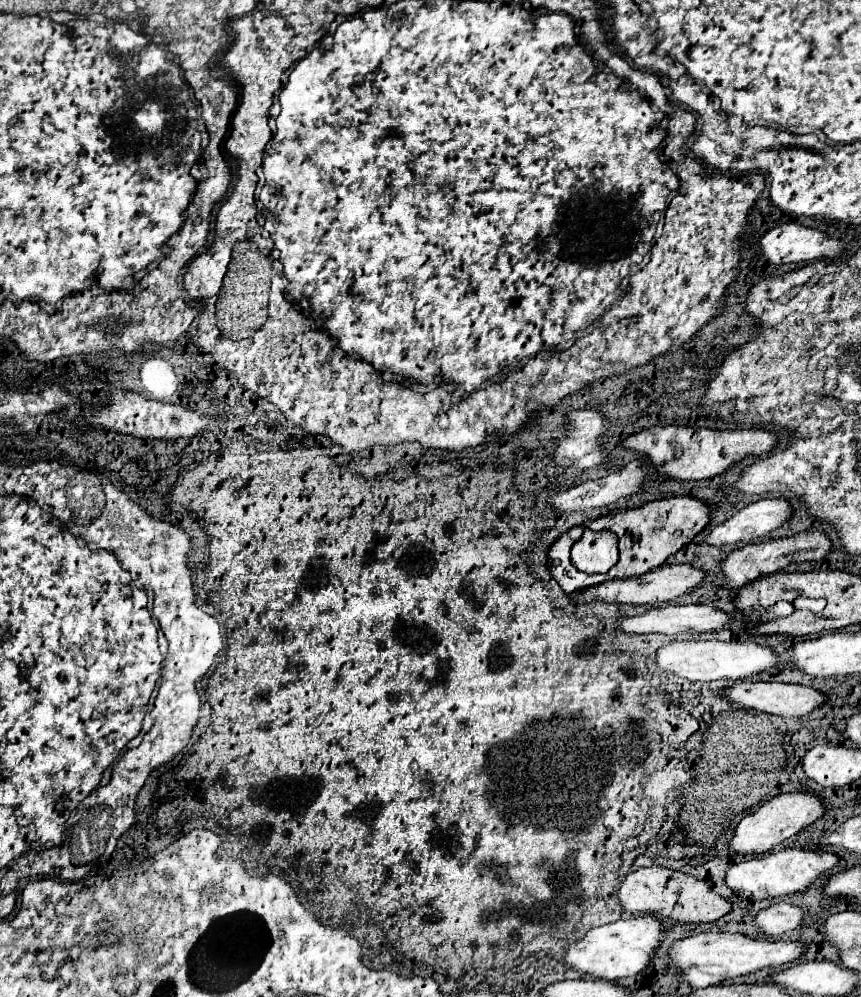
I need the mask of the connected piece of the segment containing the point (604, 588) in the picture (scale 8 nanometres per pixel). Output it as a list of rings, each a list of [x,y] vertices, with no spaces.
[[[675,564],[675,566],[663,566],[659,570],[647,572],[639,578],[625,578],[625,580],[609,580],[603,582],[599,586],[587,588],[585,592],[575,594],[575,602],[591,602],[591,600],[605,600],[605,602],[627,602],[627,604],[661,604],[661,602],[669,602],[675,600],[683,594],[689,594],[691,590],[695,590],[697,586],[703,584],[705,580],[705,572],[701,568],[693,568],[689,564]]]

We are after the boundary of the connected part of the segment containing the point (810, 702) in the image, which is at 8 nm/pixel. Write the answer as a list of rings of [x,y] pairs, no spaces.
[[[743,680],[737,682],[735,686],[727,688],[725,698],[731,702],[737,702],[741,706],[749,706],[759,712],[783,716],[783,718],[803,718],[811,714],[813,710],[821,708],[827,702],[827,696],[815,688],[809,686],[795,686],[795,684],[779,684],[779,682],[753,682],[753,680]]]

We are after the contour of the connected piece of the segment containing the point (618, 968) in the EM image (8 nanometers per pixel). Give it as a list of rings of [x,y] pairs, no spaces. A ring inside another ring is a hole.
[[[647,914],[629,920],[617,920],[587,932],[585,938],[571,944],[565,962],[585,974],[593,974],[605,980],[619,980],[625,976],[635,976],[651,966],[651,960],[663,940],[663,924],[659,918]]]

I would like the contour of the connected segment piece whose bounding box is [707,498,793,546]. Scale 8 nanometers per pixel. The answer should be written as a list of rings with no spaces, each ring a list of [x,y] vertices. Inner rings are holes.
[[[765,498],[745,506],[725,524],[719,524],[707,538],[707,544],[721,546],[731,542],[755,542],[793,518],[793,508],[783,498]]]

